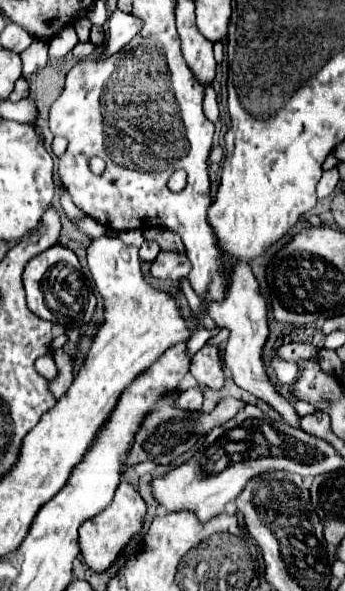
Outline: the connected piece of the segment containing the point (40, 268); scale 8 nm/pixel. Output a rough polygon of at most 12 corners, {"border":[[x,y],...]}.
{"border":[[63,245],[25,265],[37,317],[73,329],[97,307],[77,255]]}

